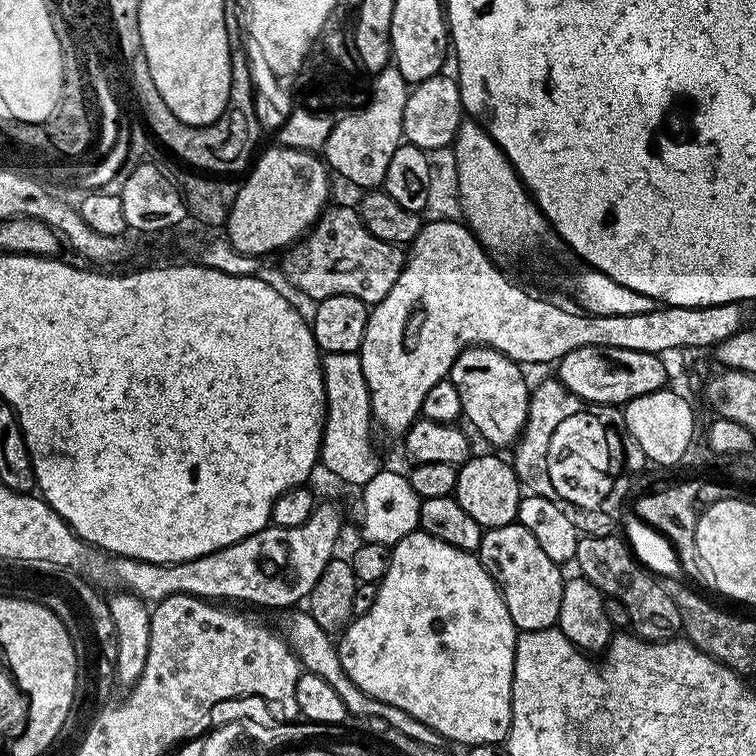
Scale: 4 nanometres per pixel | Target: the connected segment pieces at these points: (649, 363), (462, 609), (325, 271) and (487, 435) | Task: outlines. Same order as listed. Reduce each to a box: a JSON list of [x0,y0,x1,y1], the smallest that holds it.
[[555,346,668,406],[338,530,518,746],[280,207,406,306],[450,346,530,450]]

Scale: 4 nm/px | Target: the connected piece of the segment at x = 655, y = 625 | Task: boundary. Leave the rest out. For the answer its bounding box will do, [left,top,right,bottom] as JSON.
[575,535,681,640]

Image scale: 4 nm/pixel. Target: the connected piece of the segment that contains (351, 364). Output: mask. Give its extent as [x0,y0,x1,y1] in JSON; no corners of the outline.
[320,352,382,488]

